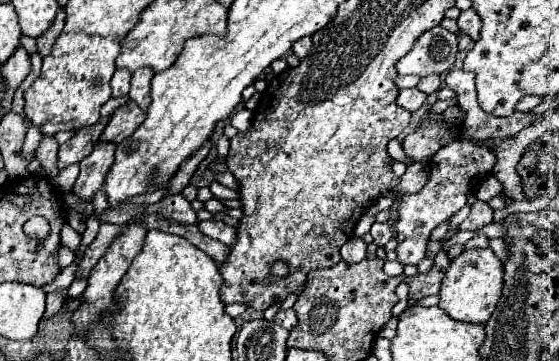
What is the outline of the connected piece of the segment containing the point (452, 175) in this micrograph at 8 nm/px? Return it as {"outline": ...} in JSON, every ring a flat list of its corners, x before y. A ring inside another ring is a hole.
{"outline":[[453,68,447,74,445,82,457,94,459,106,465,110,465,120,461,124,463,128,461,128,459,138,455,142,443,146,431,158,431,164,429,164,431,174,429,174,425,188,417,194,407,194,401,200,399,220,395,222,395,232,405,236,405,240,397,246,397,260,401,264,417,264,421,258,425,258,425,246,429,242,433,228,439,226,441,222,445,222,447,218,451,218,455,212,459,212,465,206,467,196,471,194,471,188,475,192,481,178,487,178,491,174,491,170,495,166,495,154,489,150,489,146,485,146,485,142,495,140,495,138,509,138,511,134,517,134,525,126,529,126,533,120,541,118,541,116,533,116,533,114,525,114,525,112,515,112,507,118,495,118,495,116,485,114,481,110,481,106,477,104,475,74,467,72,463,68]]}

